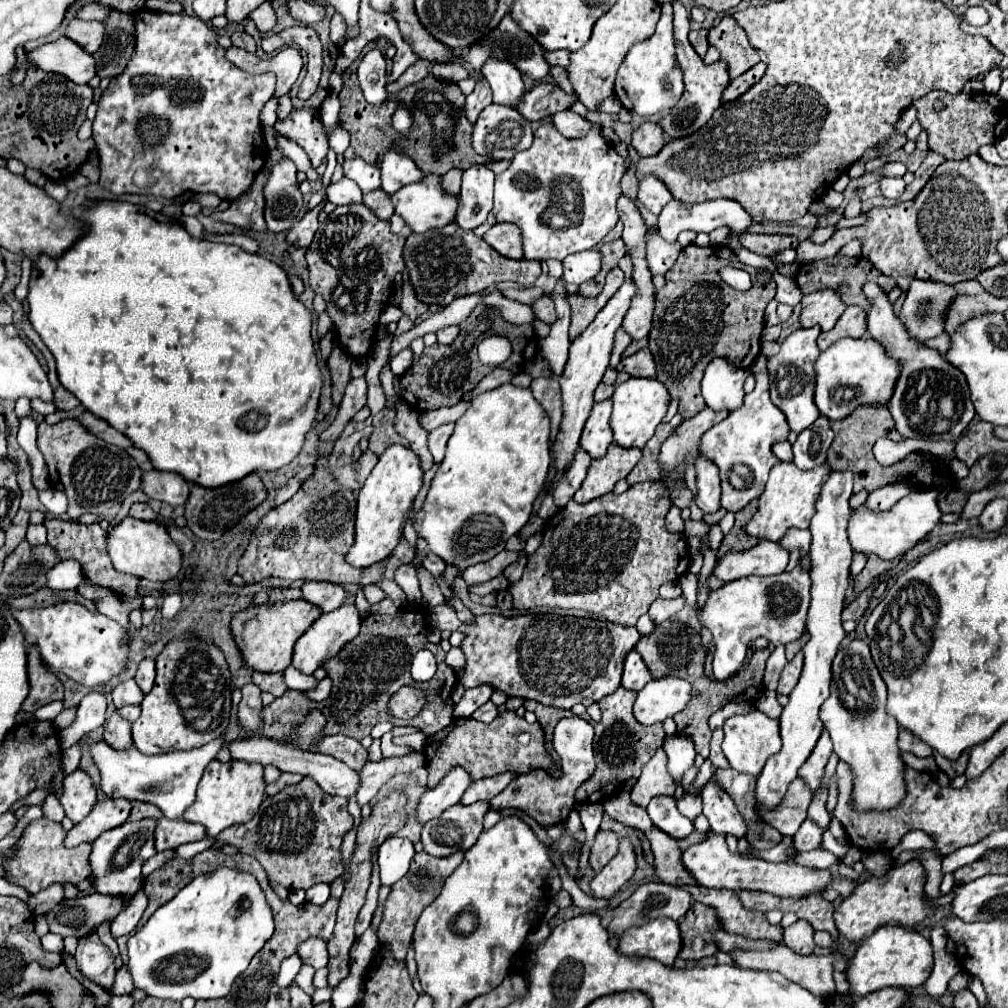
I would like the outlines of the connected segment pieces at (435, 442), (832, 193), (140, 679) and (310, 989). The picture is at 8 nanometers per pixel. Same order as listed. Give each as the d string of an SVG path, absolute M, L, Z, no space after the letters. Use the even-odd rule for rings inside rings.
M452 422L450 424L442 424L442 426L438 426L436 430L430 432L430 436L428 436L428 448L430 448L432 456L434 456L434 462L442 462L444 460L446 442L452 436L452 432L454 432L454 424Z
M828 190L822 198L820 198L826 206L830 206L830 208L838 208L840 204L842 204L842 200L844 200L844 194L842 192L836 192L836 190Z
M144 658L144 660L138 664L138 672L136 672L134 680L136 680L138 686L148 694L148 692L152 690L154 678L156 678L156 662L154 662L154 658Z
M302 966L302 970L298 972L298 976L296 976L296 984L308 994L308 996L312 996L314 992L316 992L316 988L314 988L314 984L312 984L312 978L314 978L314 968L312 966Z

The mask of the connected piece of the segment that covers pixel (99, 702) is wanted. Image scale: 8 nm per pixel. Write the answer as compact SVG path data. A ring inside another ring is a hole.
M90 692L82 698L78 704L78 716L74 724L60 730L60 746L70 748L74 742L78 742L88 732L100 728L104 724L106 716L106 698L100 692Z

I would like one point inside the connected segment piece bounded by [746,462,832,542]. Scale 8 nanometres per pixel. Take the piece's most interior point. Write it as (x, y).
(790, 495)

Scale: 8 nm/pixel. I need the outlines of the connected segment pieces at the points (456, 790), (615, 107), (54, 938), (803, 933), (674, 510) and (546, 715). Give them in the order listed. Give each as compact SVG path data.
M452 766L434 788L426 788L426 792L420 796L420 802L416 806L416 820L428 822L432 818L438 818L446 808L460 802L470 782L470 774L466 774L464 768Z
M610 94L610 98L606 98L604 102L600 102L600 112L618 114L620 110L622 110L622 102L616 98L616 94Z
M48 932L46 936L42 936L42 948L46 952L62 952L64 944L62 944L62 936Z
M798 920L796 924L784 928L782 942L798 954L812 954L814 950L814 928L806 920Z
M672 505L666 515L665 523L670 533L682 534L684 531L684 520L681 517L681 509Z
M534 700L524 702L524 708L532 710L538 716L538 722L544 726L544 732L552 732L554 726L556 726L556 722L560 720L560 710L558 708L550 708L550 706L538 704Z

